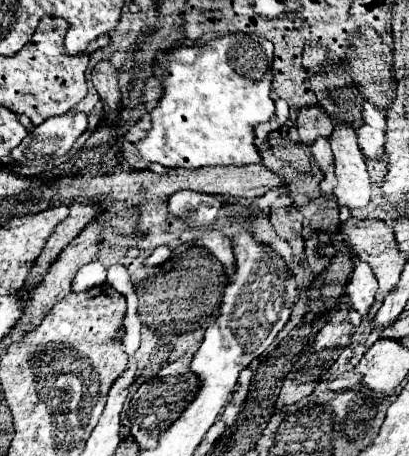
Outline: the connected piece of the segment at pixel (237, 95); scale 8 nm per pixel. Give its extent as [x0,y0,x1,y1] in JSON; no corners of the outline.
[143,33,273,169]

